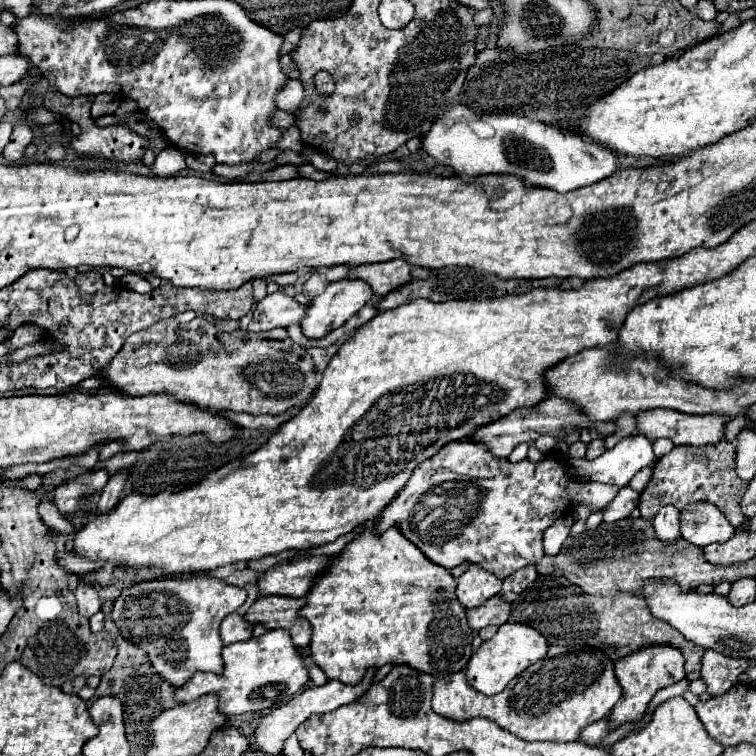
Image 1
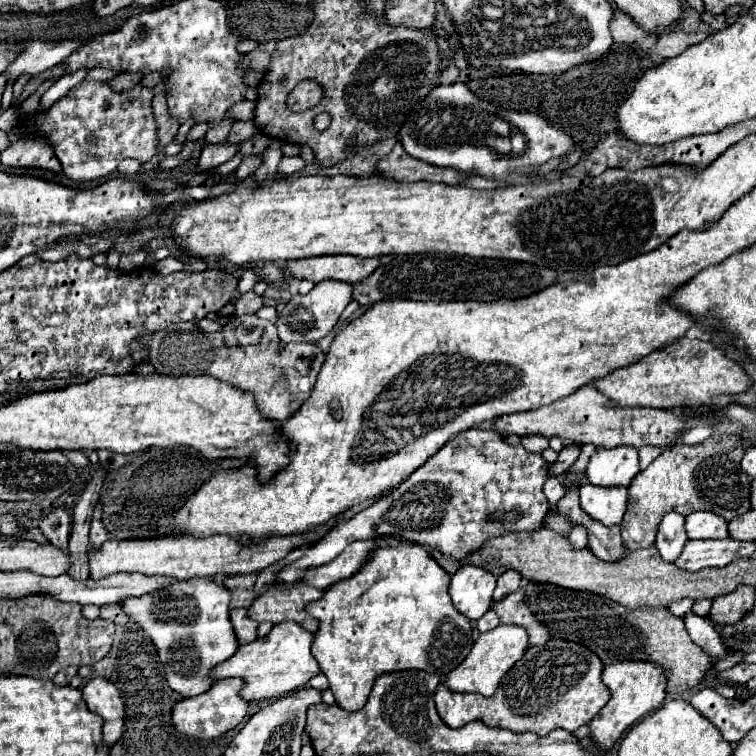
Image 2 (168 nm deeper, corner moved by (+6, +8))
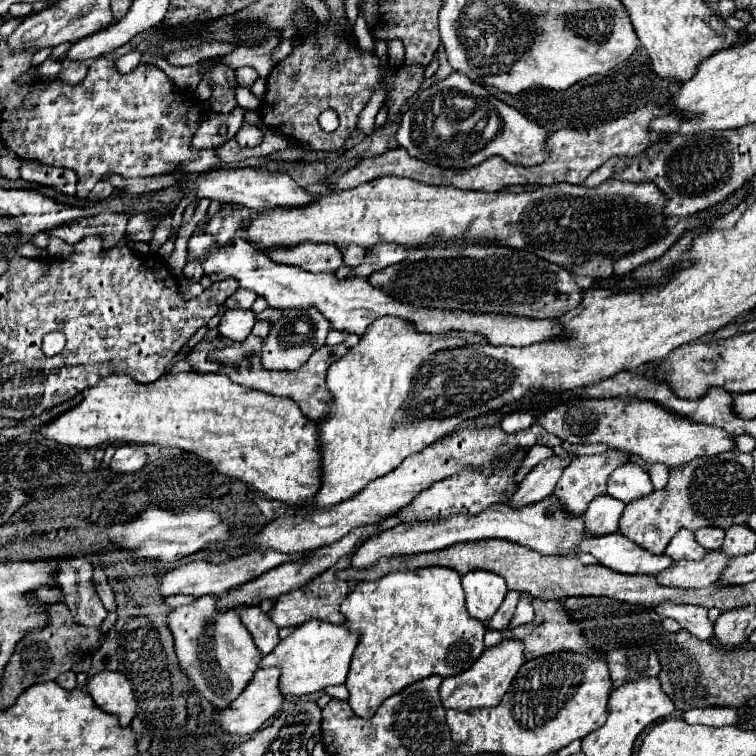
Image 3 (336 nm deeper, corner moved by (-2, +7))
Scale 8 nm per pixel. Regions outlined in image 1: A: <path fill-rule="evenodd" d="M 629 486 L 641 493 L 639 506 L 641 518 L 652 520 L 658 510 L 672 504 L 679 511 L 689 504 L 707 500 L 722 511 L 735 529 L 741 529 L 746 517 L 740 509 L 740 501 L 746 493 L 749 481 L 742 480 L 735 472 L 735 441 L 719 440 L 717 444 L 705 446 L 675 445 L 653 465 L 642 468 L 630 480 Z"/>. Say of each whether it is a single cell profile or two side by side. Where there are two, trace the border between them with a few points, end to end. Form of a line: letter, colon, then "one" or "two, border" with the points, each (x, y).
A: two, border (653, 465), (649, 480), (641, 493)

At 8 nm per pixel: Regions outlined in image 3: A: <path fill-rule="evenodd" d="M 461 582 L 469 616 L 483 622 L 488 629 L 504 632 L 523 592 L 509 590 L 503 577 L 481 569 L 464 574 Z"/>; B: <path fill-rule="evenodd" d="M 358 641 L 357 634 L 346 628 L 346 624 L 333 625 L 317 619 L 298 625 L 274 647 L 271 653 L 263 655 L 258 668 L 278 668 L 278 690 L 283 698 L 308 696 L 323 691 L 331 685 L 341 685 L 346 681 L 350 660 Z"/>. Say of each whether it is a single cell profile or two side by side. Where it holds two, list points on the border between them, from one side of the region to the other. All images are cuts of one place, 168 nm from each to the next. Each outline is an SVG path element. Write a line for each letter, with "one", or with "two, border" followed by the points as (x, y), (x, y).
A: two, border (509, 590), (497, 608), (486, 625)
B: one

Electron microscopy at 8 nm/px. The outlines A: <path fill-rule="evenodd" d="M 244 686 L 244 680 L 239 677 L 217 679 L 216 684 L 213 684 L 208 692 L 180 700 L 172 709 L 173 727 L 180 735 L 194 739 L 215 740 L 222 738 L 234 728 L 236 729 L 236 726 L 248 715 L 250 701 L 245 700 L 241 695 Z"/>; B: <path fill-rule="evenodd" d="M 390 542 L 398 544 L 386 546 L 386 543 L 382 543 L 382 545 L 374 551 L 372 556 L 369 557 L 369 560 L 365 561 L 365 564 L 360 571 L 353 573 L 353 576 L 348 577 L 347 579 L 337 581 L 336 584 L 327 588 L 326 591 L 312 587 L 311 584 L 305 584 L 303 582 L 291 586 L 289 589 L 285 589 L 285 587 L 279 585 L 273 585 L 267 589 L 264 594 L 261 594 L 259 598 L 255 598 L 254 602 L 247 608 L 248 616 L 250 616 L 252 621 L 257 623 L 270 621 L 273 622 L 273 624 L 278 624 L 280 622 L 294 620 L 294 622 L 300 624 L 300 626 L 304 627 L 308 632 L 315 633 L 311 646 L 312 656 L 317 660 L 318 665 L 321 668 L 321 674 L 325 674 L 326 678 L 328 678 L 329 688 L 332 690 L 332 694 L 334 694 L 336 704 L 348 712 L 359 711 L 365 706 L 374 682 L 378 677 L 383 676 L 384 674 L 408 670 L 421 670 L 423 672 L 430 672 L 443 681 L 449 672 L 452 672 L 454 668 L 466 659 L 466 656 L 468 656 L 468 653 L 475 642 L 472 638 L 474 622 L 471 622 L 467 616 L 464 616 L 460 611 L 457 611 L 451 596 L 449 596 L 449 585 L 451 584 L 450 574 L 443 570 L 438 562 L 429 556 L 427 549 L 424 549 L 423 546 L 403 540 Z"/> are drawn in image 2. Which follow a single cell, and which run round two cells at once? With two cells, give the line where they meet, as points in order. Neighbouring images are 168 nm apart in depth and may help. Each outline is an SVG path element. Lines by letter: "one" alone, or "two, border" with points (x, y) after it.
A: one
B: two, border (325, 591), (319, 599), (311, 602), (305, 608), (318, 621), (315, 633)

